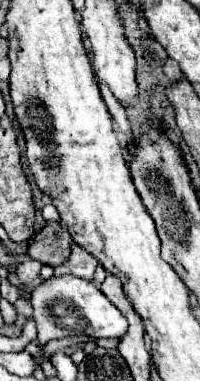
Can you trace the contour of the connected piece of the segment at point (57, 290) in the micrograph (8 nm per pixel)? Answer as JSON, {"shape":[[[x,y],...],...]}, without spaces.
{"shape":[[[64,275],[64,277],[52,277],[38,285],[32,291],[32,309],[34,319],[38,325],[38,341],[40,347],[46,345],[50,339],[60,337],[116,337],[120,339],[128,331],[128,319],[106,299],[106,295],[96,289],[94,283]]]}

